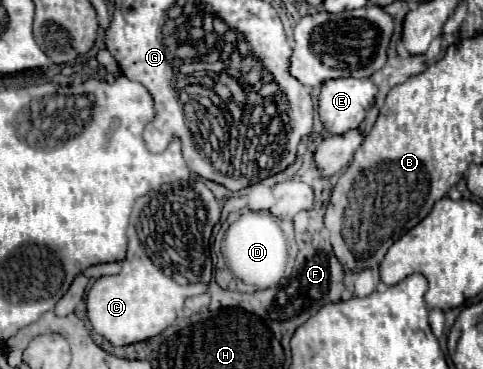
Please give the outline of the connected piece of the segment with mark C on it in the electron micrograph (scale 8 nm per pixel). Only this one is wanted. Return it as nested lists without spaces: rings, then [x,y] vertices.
[[[128,229],[128,253],[122,261],[122,271],[118,275],[100,277],[94,281],[86,295],[88,319],[94,331],[112,345],[122,347],[140,343],[170,327],[182,309],[184,299],[200,295],[200,289],[204,289],[204,285],[176,285],[172,277],[164,277],[164,273],[160,273],[160,269],[148,261],[148,253],[144,253],[144,245],[140,245],[136,229]]]

